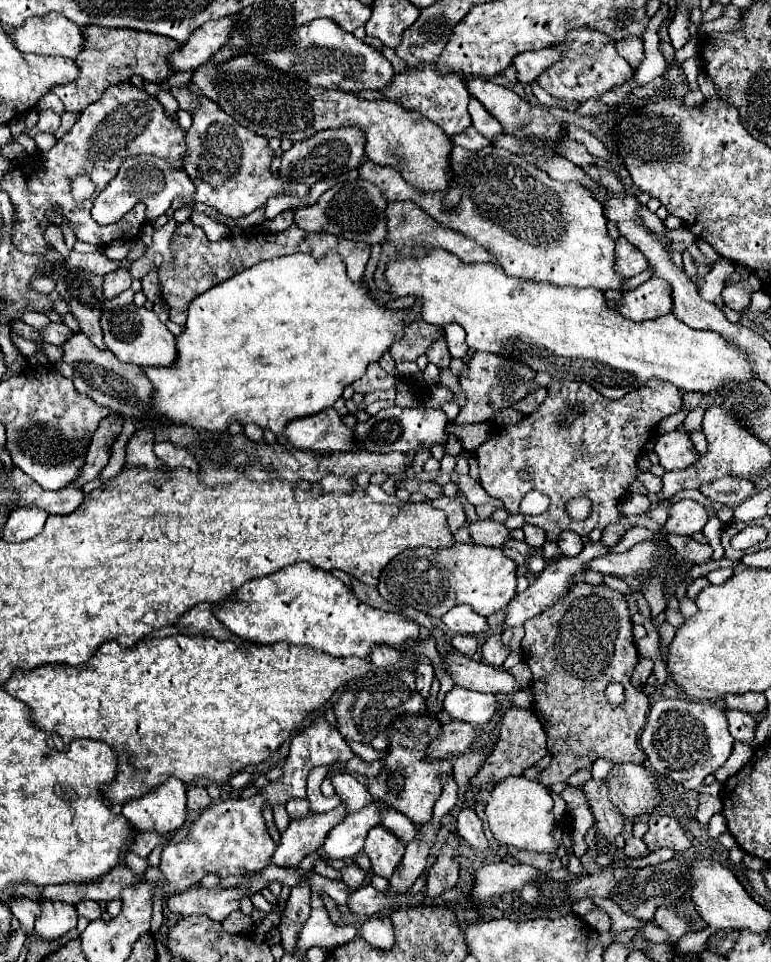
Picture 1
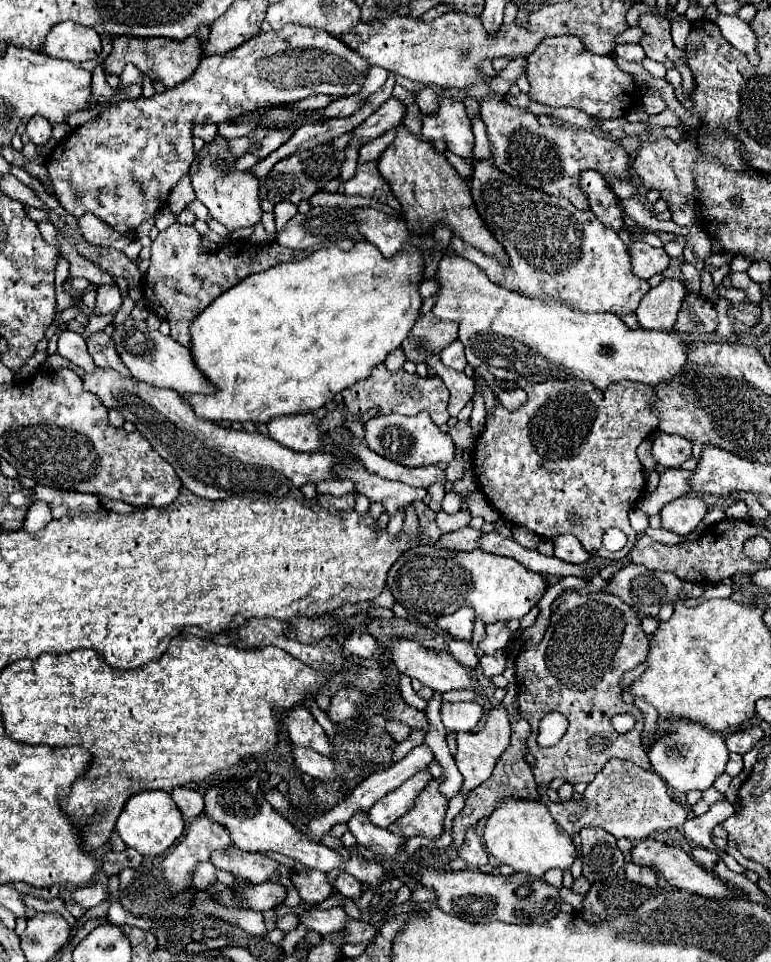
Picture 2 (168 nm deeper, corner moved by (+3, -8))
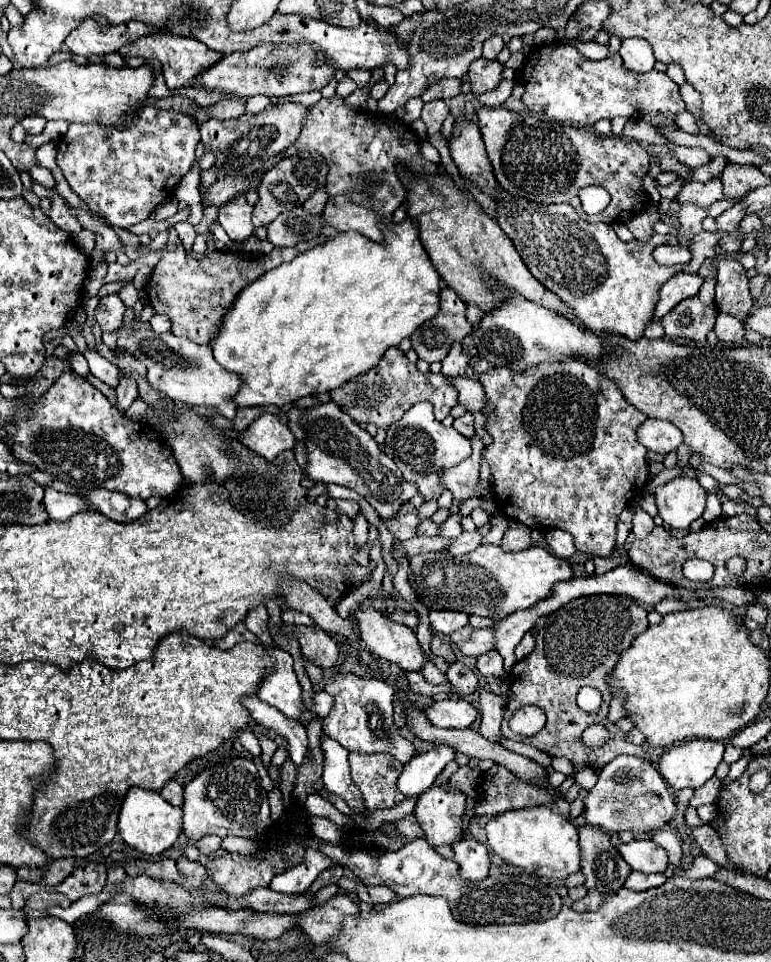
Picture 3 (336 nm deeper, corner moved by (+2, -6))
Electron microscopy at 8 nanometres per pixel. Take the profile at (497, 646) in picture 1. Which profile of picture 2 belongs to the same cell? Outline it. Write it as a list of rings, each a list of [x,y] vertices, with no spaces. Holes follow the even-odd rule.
[[[496,651],[494,655],[482,655],[480,657],[480,667],[484,671],[486,677],[494,677],[494,675],[500,675],[506,667],[506,659],[504,659],[504,653],[502,651]]]

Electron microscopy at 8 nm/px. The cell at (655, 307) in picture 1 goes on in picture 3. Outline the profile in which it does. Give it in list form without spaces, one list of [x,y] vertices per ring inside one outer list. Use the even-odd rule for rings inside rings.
[[[677,273],[677,275],[673,275],[659,289],[659,301],[655,305],[653,319],[655,321],[661,321],[661,317],[667,315],[677,303],[681,303],[687,297],[697,295],[701,283],[703,283],[703,279],[697,273],[695,275],[689,275],[689,273]]]

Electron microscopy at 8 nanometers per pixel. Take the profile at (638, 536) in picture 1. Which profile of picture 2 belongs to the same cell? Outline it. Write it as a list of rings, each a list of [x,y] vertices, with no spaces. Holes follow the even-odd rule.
[[[560,535],[552,539],[552,543],[554,543],[554,557],[566,563],[584,563],[590,557],[574,535]]]

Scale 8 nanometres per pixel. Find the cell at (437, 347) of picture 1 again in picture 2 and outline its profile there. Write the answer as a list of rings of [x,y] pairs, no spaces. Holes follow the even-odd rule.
[[[434,355],[428,359],[426,363],[428,367],[432,367],[436,371],[436,375],[444,381],[444,385],[450,391],[450,403],[448,403],[448,413],[452,417],[456,417],[460,413],[460,409],[470,403],[474,399],[474,379],[468,377],[466,373],[458,373],[450,367],[444,367],[440,363],[440,357]]]

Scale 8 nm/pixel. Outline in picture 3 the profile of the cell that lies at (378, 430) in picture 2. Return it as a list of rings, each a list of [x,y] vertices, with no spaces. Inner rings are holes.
[[[417,403],[413,405],[405,417],[401,417],[397,423],[393,423],[387,429],[387,439],[381,445],[381,451],[391,457],[407,481],[415,481],[419,493],[431,501],[437,499],[443,493],[439,471],[445,467],[453,467],[467,459],[471,455],[471,443],[467,437],[457,433],[453,427],[441,425],[433,417],[433,407],[429,403]]]

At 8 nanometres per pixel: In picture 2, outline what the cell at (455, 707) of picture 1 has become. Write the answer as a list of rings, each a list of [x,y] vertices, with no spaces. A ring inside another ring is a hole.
[[[442,703],[440,717],[448,731],[474,731],[478,721],[482,719],[484,709],[478,703]]]

